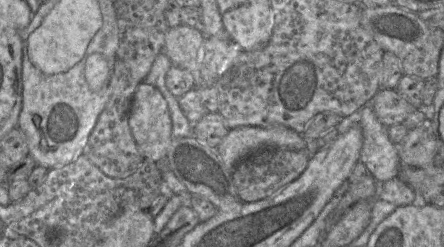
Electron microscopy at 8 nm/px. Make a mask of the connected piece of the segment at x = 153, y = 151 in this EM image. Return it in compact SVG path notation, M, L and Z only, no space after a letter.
M141 82L133 96L129 112L132 137L146 160L164 161L172 141L168 104L156 87Z

